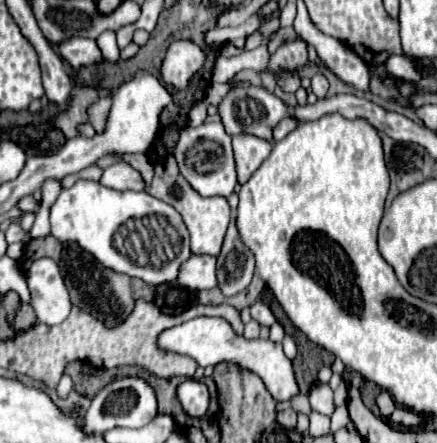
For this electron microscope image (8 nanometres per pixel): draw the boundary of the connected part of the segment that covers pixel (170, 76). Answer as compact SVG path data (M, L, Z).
M172 41L162 59L162 81L184 91L204 59L206 53L192 41Z

